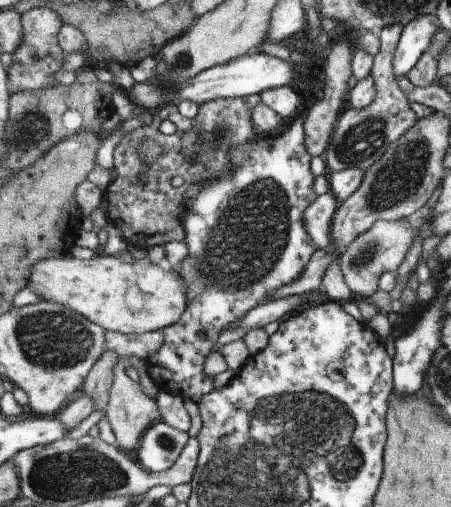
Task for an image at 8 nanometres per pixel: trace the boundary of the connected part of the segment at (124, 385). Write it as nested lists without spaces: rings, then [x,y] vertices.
[[[120,357],[114,366],[114,381],[111,389],[111,400],[105,413],[109,417],[114,433],[117,437],[118,447],[124,451],[132,451],[134,447],[138,447],[140,438],[143,433],[154,423],[163,419],[163,415],[156,399],[152,399],[144,393],[142,385],[139,382],[130,379],[130,375],[126,373],[128,366],[127,360]]]

